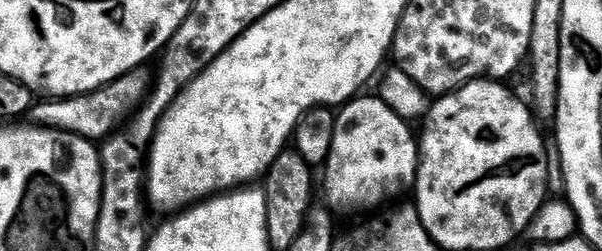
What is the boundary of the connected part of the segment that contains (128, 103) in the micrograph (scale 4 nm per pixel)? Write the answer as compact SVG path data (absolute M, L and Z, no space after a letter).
M147 69L130 71L112 83L98 87L87 95L73 95L69 99L39 101L32 106L29 115L34 126L50 127L53 131L68 131L82 139L102 141L112 134L128 117L138 111L153 87L152 72Z

